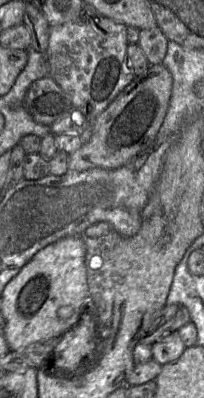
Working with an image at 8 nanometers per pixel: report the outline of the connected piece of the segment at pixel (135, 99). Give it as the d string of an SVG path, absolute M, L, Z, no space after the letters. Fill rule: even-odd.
M150 65L144 75L134 80L100 113L93 123L91 139L70 154L69 171L93 168L116 169L154 142L166 116L172 94L173 76L163 65Z

